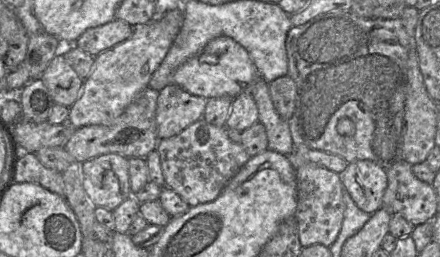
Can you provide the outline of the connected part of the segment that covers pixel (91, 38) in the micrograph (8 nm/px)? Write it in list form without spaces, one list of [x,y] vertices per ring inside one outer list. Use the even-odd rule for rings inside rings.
[[[114,19],[104,25],[86,30],[73,44],[96,57],[130,38],[133,31],[134,27],[127,22]]]

